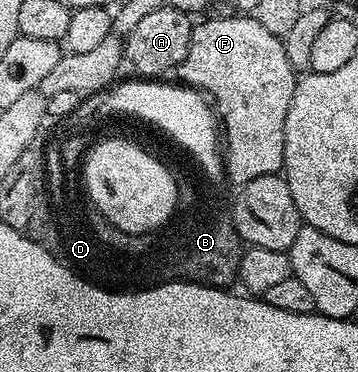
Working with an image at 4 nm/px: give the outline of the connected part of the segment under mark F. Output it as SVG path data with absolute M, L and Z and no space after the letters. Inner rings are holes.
M232 17L236 18L212 18L201 26L200 23L193 25L190 52L186 52L186 60L182 60L174 74L181 78L179 81L185 87L203 92L214 103L215 113L222 123L223 141L228 141L227 181L233 187L241 188L260 176L281 173L284 164L286 112L290 112L290 100L294 96L298 74L292 69L290 60L286 60L286 48L281 39L266 32L266 28L262 28L255 17Z

